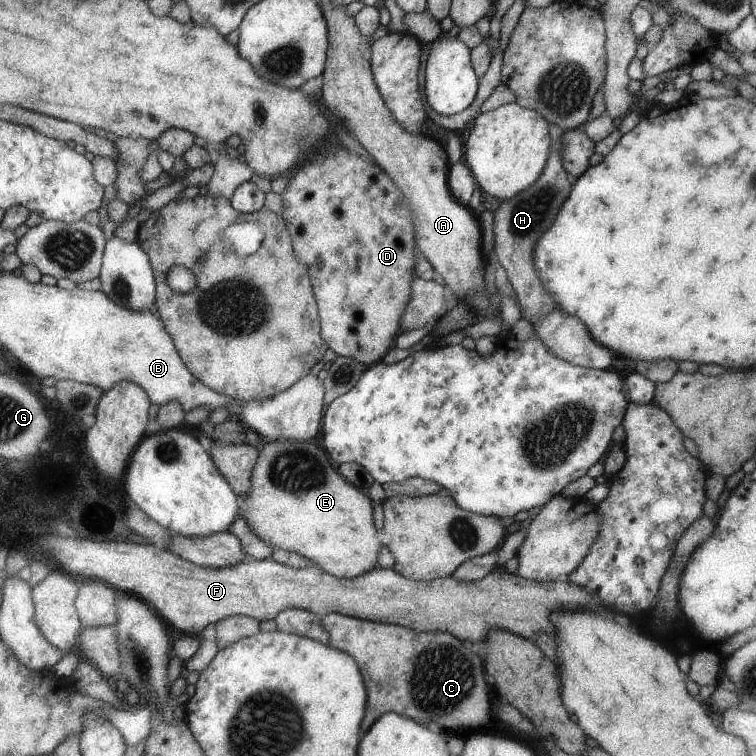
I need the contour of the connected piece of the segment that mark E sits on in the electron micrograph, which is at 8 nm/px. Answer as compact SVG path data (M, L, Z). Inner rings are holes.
M286 439L263 441L258 449L259 458L251 475L251 494L241 505L241 516L252 532L272 548L298 553L340 579L356 578L376 568L382 546L376 538L372 502L336 472L326 452L312 442Z

